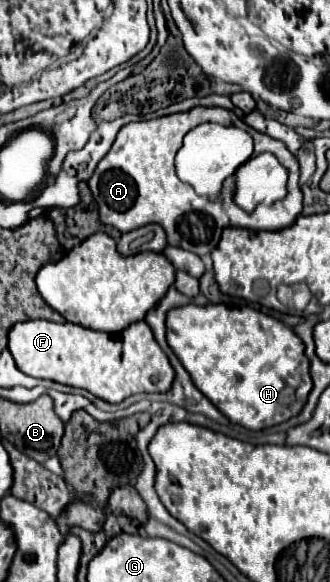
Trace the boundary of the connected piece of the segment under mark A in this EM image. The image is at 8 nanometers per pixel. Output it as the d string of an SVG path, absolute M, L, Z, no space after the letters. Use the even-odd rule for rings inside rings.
M192 108L188 112L170 114L154 120L140 120L126 124L110 152L98 162L92 178L88 180L92 196L98 204L100 222L118 228L120 232L130 232L146 224L160 224L168 234L170 246L180 246L198 256L210 254L220 242L222 228L240 226L250 230L280 230L290 226L302 212L302 192L298 186L298 160L288 152L288 148L272 140L266 134L258 134L248 128L234 112L224 108ZM204 122L218 122L222 126L238 126L254 138L254 156L270 152L288 170L288 194L270 206L256 206L254 212L244 212L240 206L232 204L230 198L224 204L216 204L204 196L198 196L192 186L180 182L174 170L174 156L182 148L182 138Z

